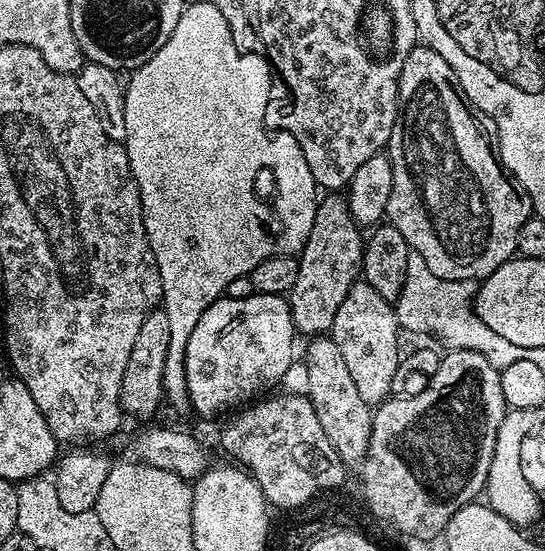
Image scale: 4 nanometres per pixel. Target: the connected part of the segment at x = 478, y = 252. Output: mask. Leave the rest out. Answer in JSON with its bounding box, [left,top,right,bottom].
[386,46,526,282]

